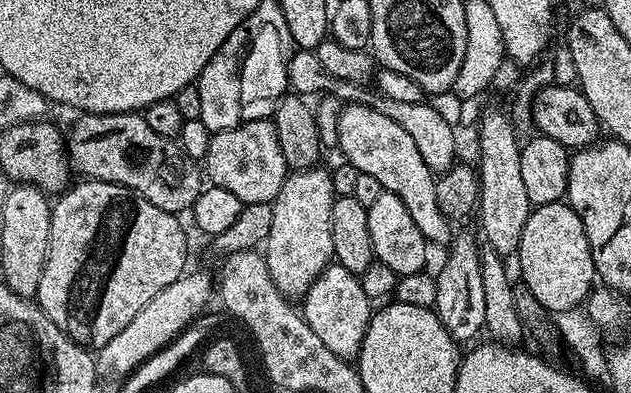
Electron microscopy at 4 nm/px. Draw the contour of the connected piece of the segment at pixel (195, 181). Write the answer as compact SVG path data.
M138 112L134 113L83 113L80 116L80 121L72 127L71 133L69 129L69 136L66 138L67 151L70 160L73 162L74 168L79 169L83 172L84 178L93 181L111 181L114 185L124 185L126 189L133 190L134 193L140 193L145 199L149 199L149 203L153 203L157 207L161 207L161 211L166 213L174 213L176 215L183 215L190 210L191 206L194 205L197 195L205 187L205 177L201 172L200 166L196 162L192 161L189 155L185 155L182 149L179 148L178 144L170 137L162 137L157 135L157 131L153 131L153 127L149 127L149 123L145 123L145 119Z

